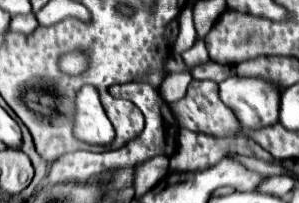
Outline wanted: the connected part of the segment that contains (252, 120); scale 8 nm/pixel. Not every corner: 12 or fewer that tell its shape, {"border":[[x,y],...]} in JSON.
{"border":[[231,76],[219,98],[243,130],[279,120],[279,90],[265,80]]}

